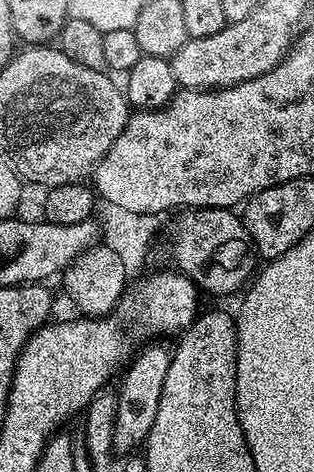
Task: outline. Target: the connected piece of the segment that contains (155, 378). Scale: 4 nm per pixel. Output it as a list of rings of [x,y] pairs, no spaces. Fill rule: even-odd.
[[[159,345],[144,346],[122,372],[123,385],[117,389],[119,401],[117,421],[113,429],[116,452],[138,452],[146,444],[153,429],[153,420],[157,418],[157,408],[161,405],[161,389],[165,389],[165,376],[168,375],[171,364],[171,351],[155,346]]]

